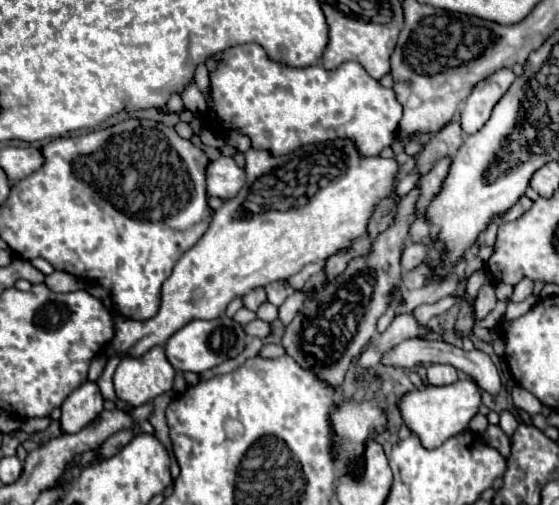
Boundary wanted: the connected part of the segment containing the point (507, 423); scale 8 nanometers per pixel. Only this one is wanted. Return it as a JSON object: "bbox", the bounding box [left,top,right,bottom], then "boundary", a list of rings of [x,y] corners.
{"bbox":[499,412,517,442],"boundary":[[[501,412],[501,422],[499,422],[499,426],[501,426],[501,430],[505,432],[505,436],[509,438],[509,442],[511,442],[511,438],[513,438],[513,434],[515,434],[515,430],[517,430],[517,420],[513,418],[513,414],[511,412]]]}

